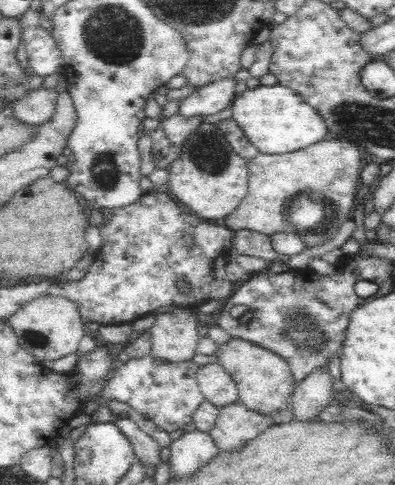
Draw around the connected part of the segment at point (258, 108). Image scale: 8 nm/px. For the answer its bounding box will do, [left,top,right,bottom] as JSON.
[232,86,328,155]

